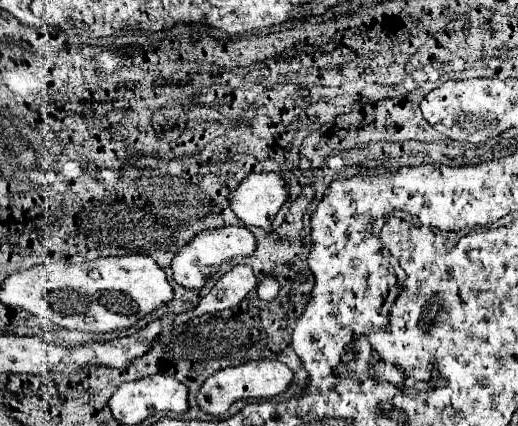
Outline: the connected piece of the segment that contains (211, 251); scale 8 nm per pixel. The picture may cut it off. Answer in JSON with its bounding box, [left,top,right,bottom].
[170,226,256,288]

